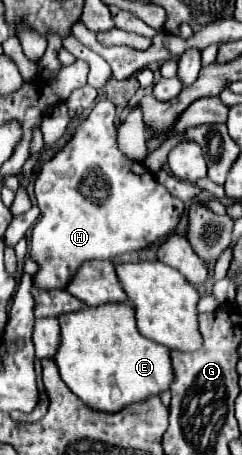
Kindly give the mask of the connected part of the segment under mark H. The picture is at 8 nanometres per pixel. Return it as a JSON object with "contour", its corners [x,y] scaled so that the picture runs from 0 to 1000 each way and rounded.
{"contour":[[[446,220],[405,224],[380,237],[380,246],[347,259],[347,268],[331,268],[289,312],[207,352],[190,352],[149,382],[140,426],[174,475],[132,505],[124,567],[165,580],[165,593],[140,607],[140,629],[174,637],[264,633],[289,607],[347,571],[372,567],[446,571],[479,558],[587,549],[612,536],[636,536],[702,519],[760,466],[760,444],[719,435],[678,409],[661,409],[595,360],[521,347],[488,330],[471,255],[479,255],[479,233],[463,224]]]}

